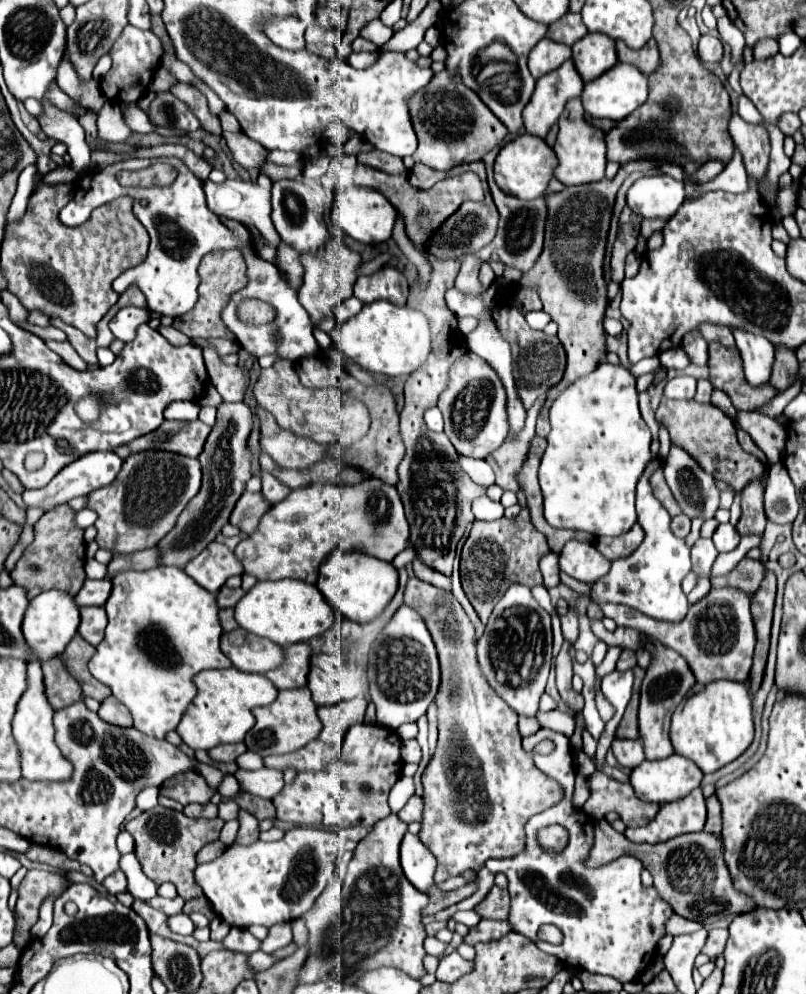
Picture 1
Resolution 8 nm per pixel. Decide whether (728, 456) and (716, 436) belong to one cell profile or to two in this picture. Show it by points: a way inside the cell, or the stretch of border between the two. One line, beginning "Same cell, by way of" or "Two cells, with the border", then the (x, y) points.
Same cell, by way of (720, 447)

